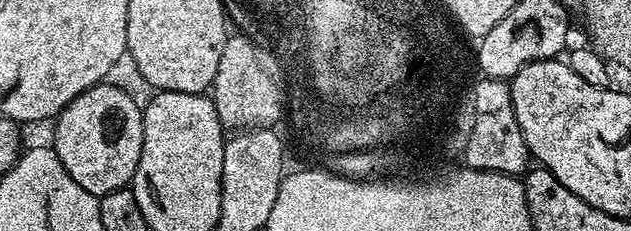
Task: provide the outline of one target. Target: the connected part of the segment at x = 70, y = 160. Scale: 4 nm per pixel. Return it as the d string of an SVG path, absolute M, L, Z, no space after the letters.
M97 84L84 90L54 119L51 149L56 151L62 168L70 172L74 184L86 192L103 196L125 189L131 183L142 156L144 112L120 86Z

